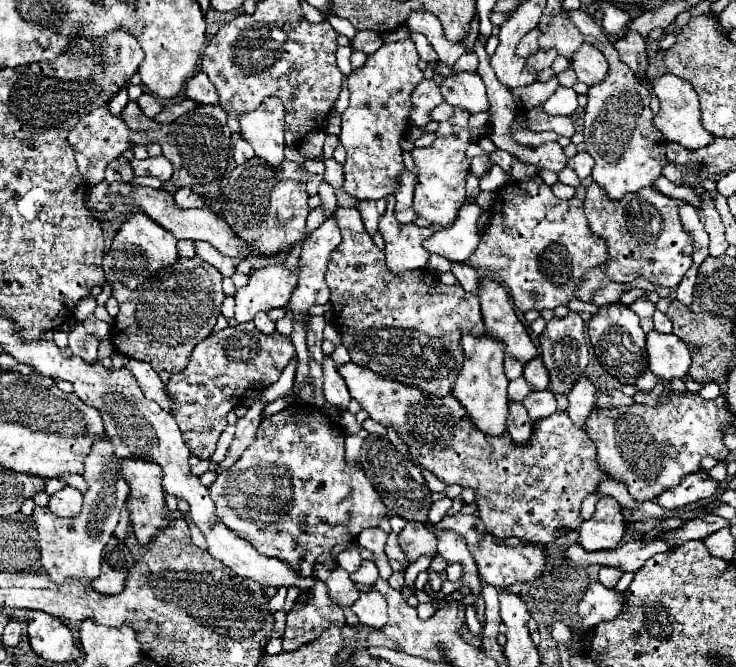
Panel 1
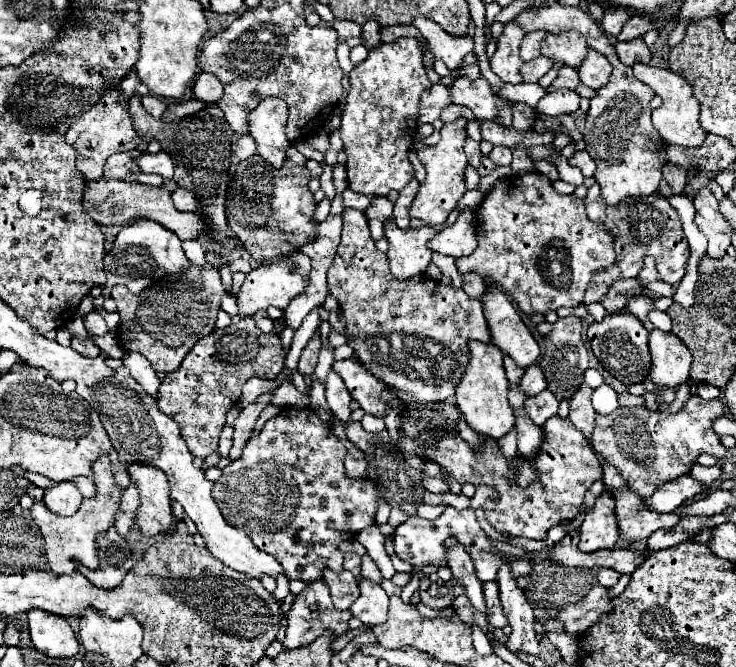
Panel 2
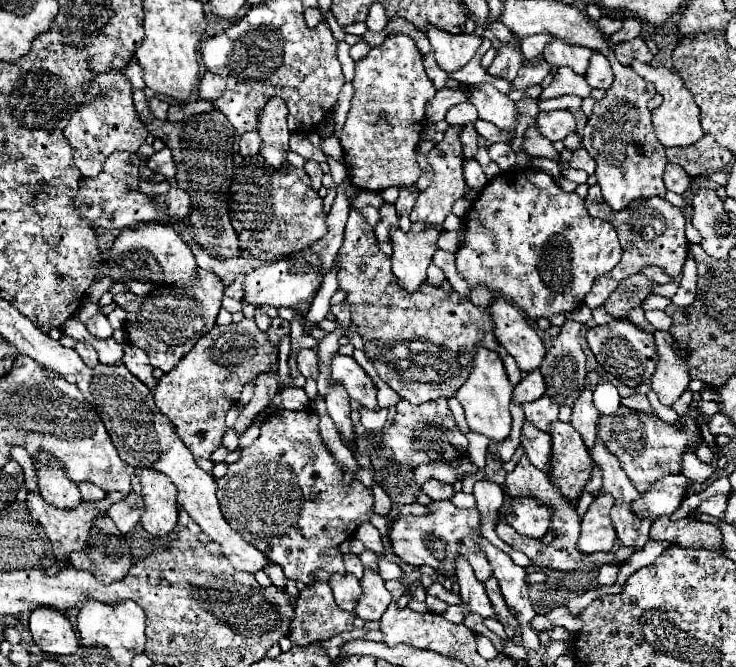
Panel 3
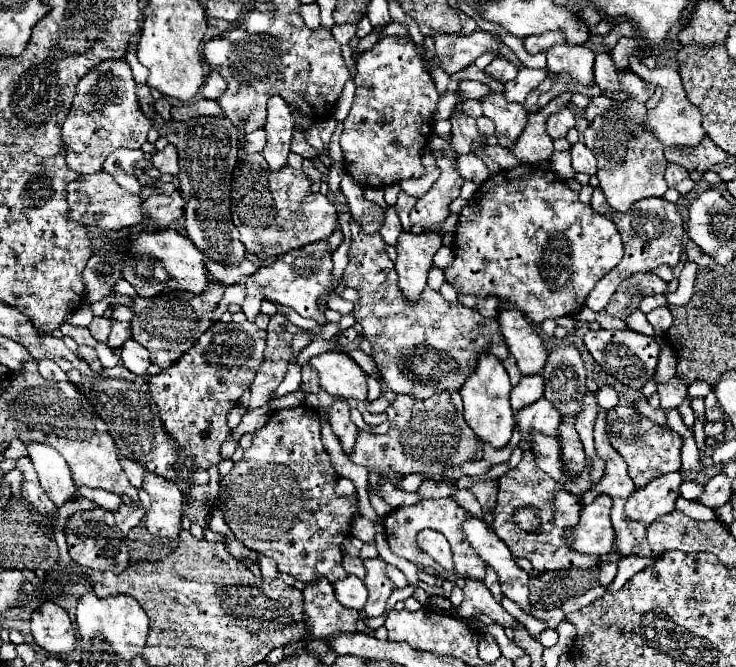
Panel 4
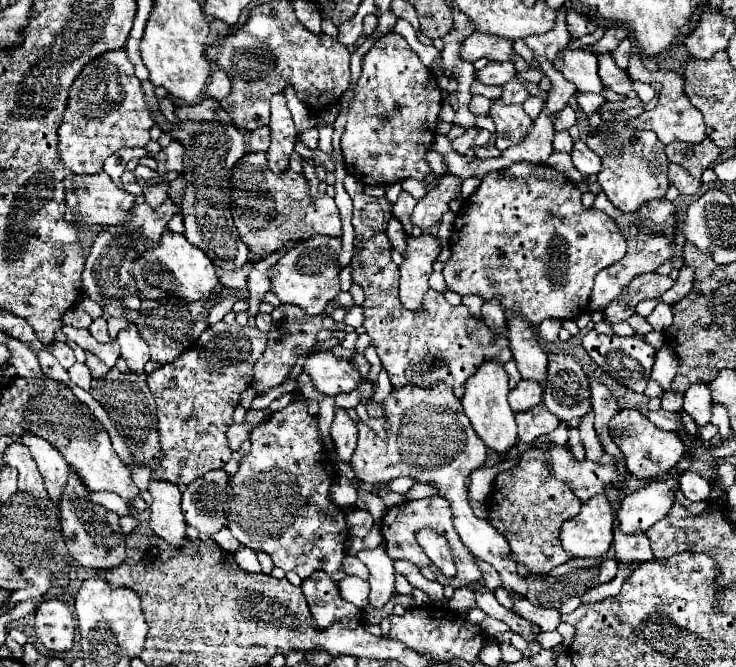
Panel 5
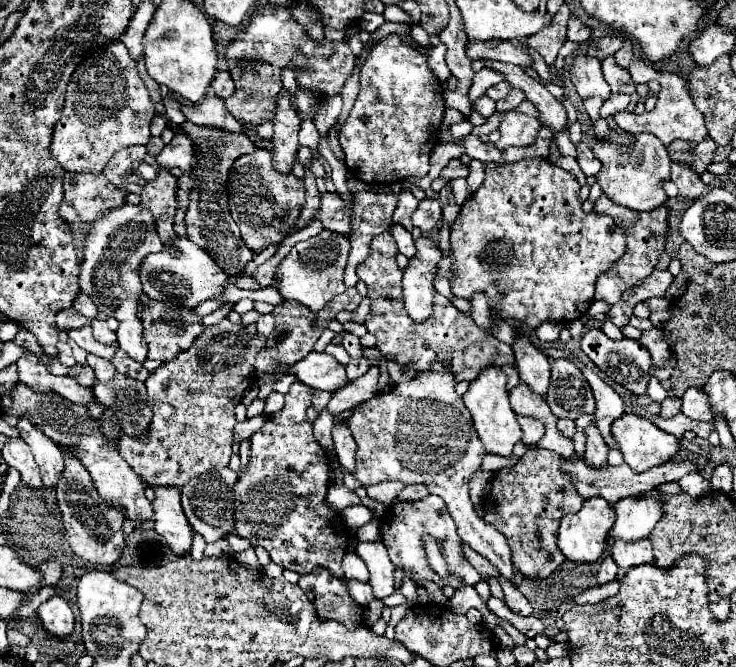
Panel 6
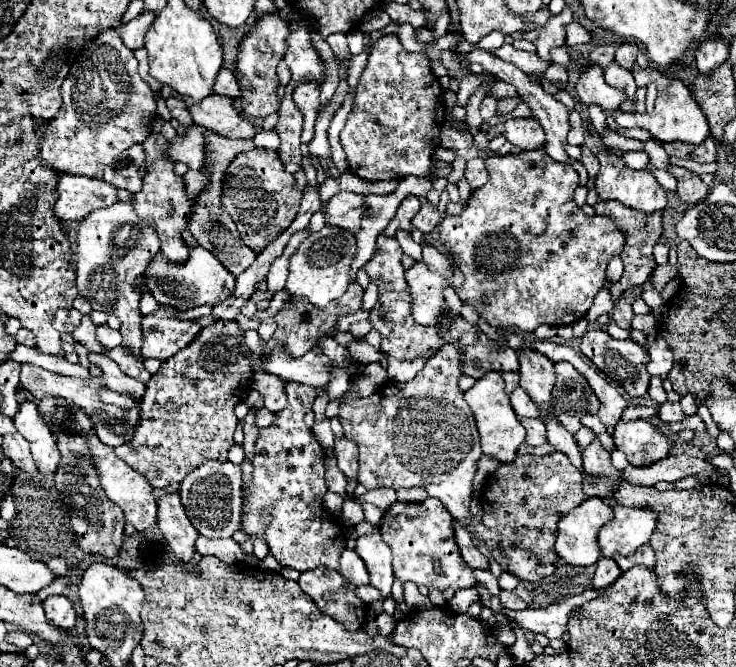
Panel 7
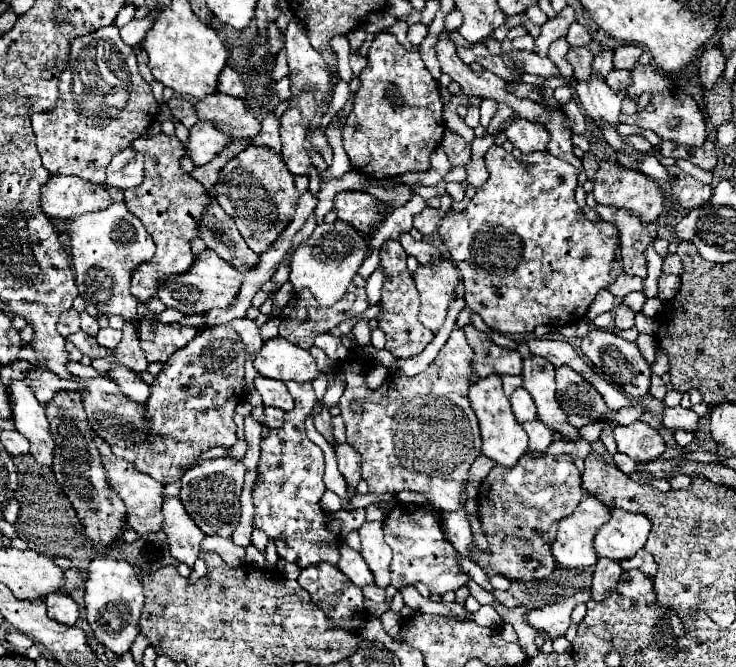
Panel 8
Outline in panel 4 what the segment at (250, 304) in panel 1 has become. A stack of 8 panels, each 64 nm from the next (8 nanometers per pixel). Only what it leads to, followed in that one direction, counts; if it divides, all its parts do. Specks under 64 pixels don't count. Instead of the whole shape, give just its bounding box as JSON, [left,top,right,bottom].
[256,240,334,324]

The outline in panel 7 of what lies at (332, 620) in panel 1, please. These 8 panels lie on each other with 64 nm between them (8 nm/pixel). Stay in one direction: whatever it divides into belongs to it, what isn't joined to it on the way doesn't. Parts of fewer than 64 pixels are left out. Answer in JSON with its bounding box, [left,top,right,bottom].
[298,568,366,630]

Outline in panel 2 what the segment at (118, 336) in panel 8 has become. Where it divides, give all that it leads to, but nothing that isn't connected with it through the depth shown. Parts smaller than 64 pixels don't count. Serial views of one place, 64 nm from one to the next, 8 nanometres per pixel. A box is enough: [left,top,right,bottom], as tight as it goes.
[84,312,108,336]

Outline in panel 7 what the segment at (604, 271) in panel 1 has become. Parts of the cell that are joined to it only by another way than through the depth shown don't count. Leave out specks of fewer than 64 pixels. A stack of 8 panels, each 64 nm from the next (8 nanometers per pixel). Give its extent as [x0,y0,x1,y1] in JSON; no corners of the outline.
[594,200,662,300]

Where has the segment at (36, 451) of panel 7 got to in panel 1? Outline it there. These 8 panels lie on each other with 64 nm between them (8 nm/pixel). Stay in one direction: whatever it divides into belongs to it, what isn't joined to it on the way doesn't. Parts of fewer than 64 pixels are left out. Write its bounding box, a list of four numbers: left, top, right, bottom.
[48,486,82,518]

